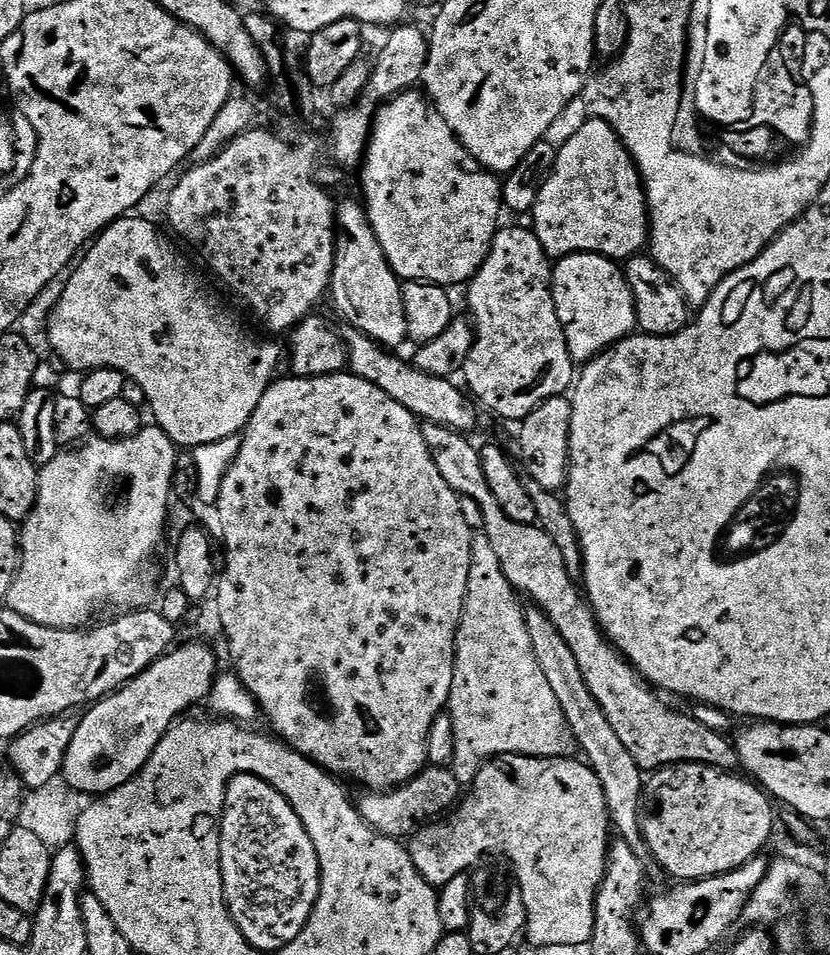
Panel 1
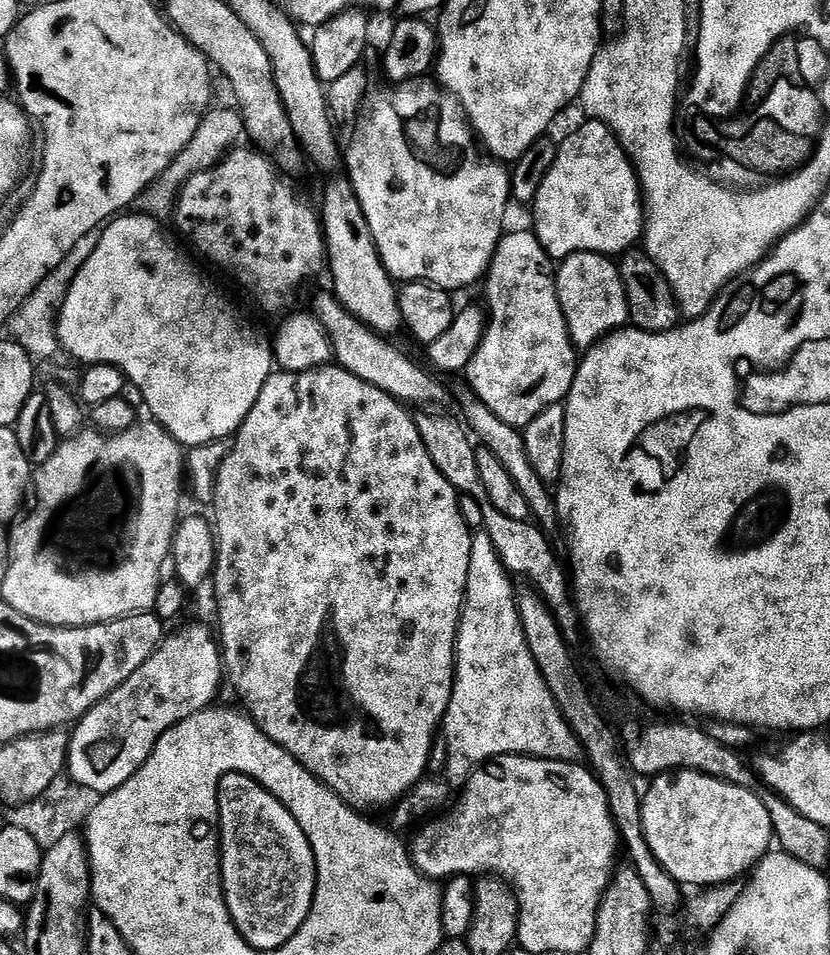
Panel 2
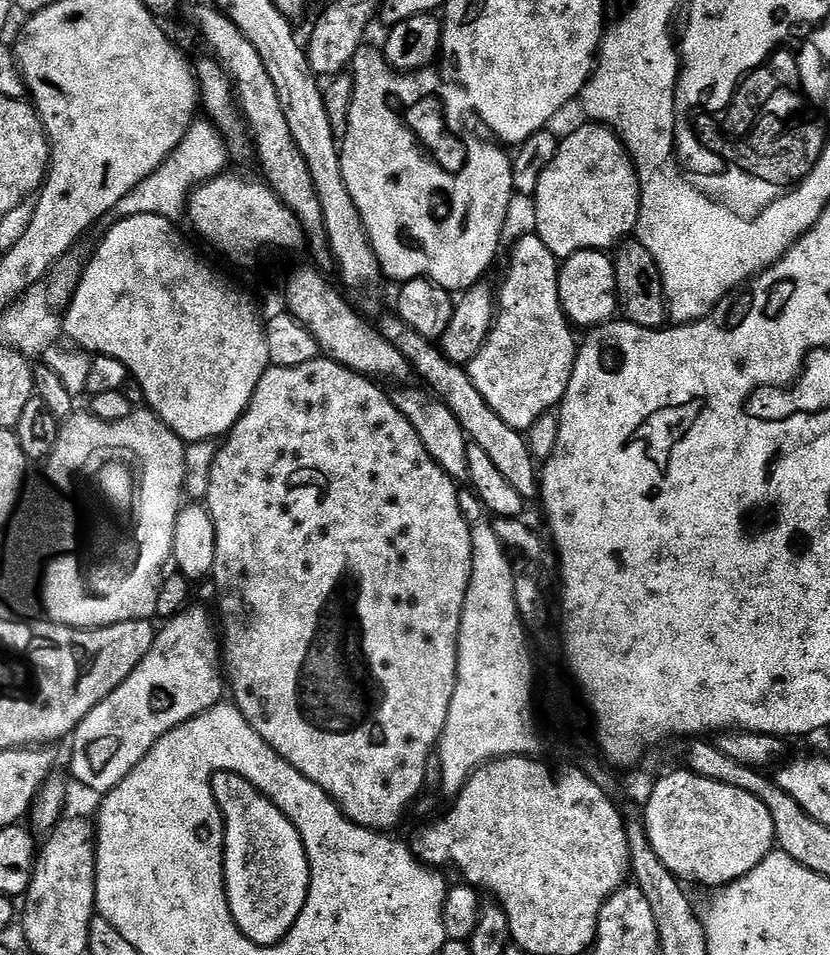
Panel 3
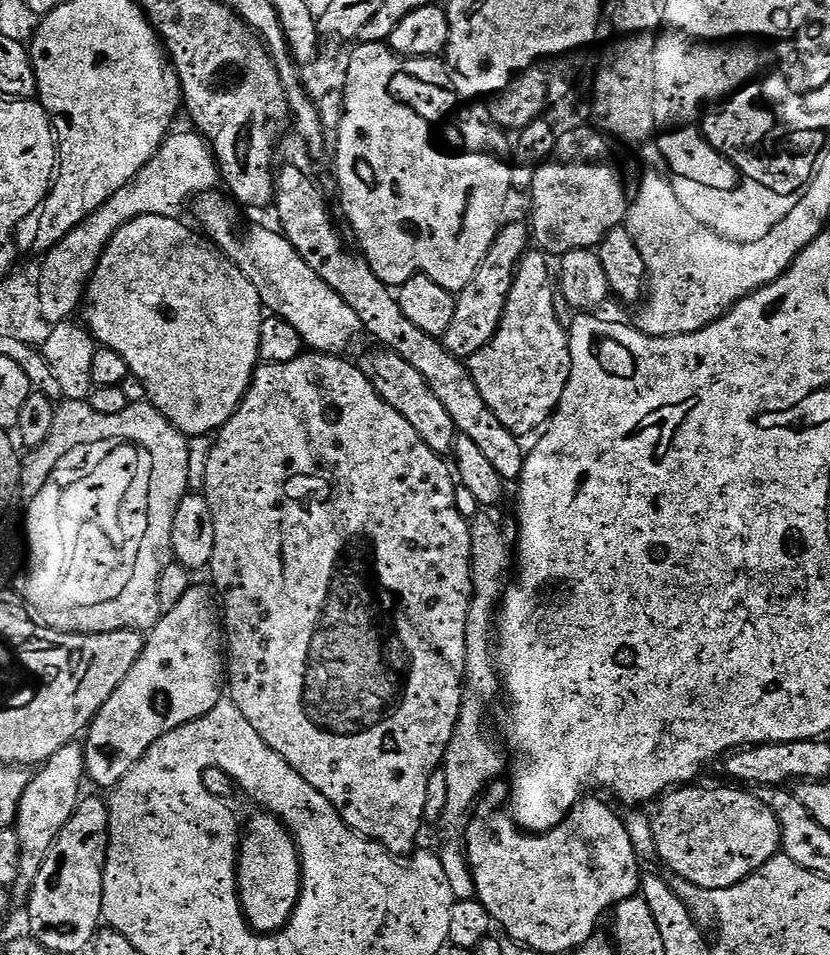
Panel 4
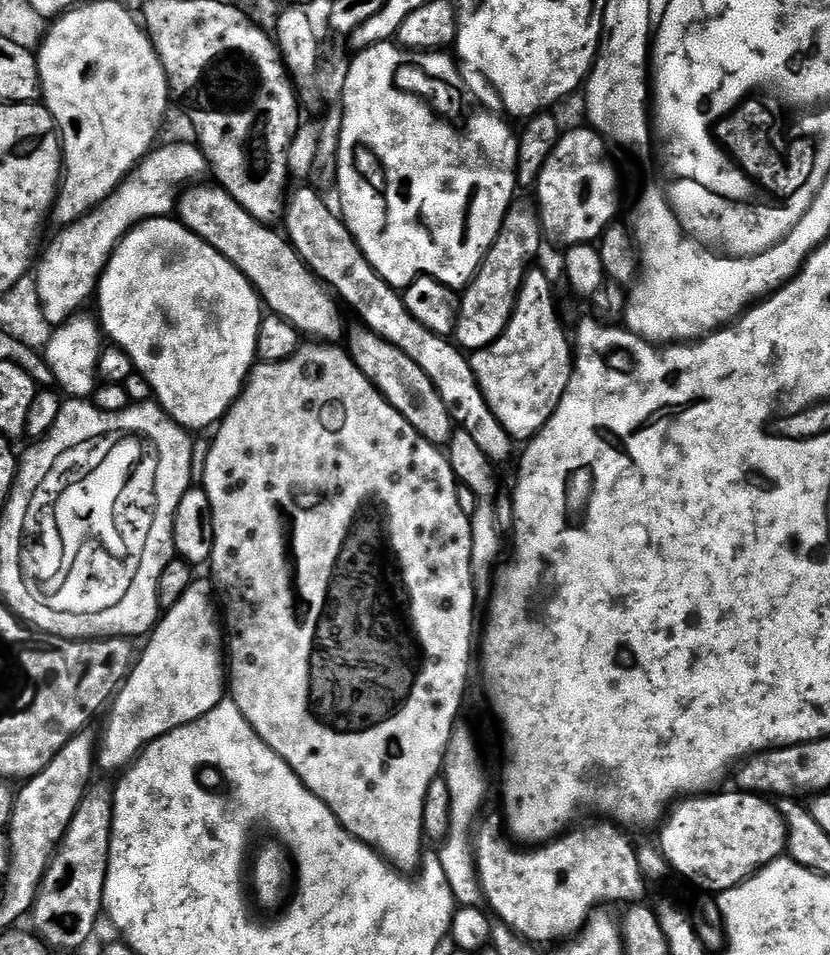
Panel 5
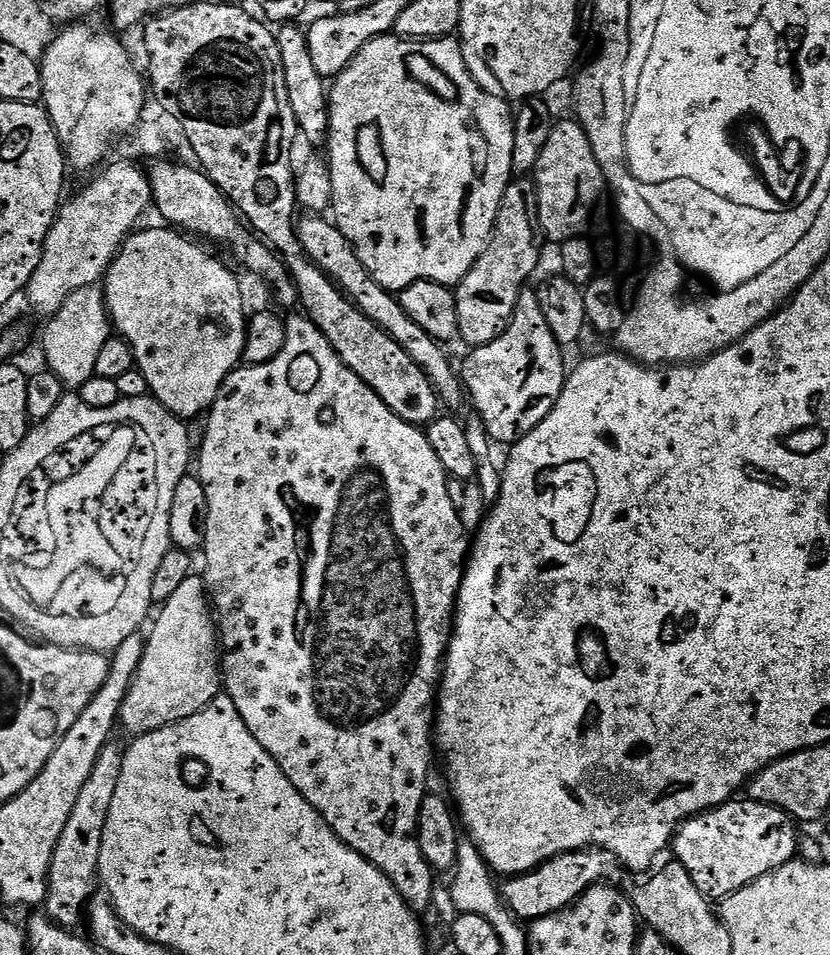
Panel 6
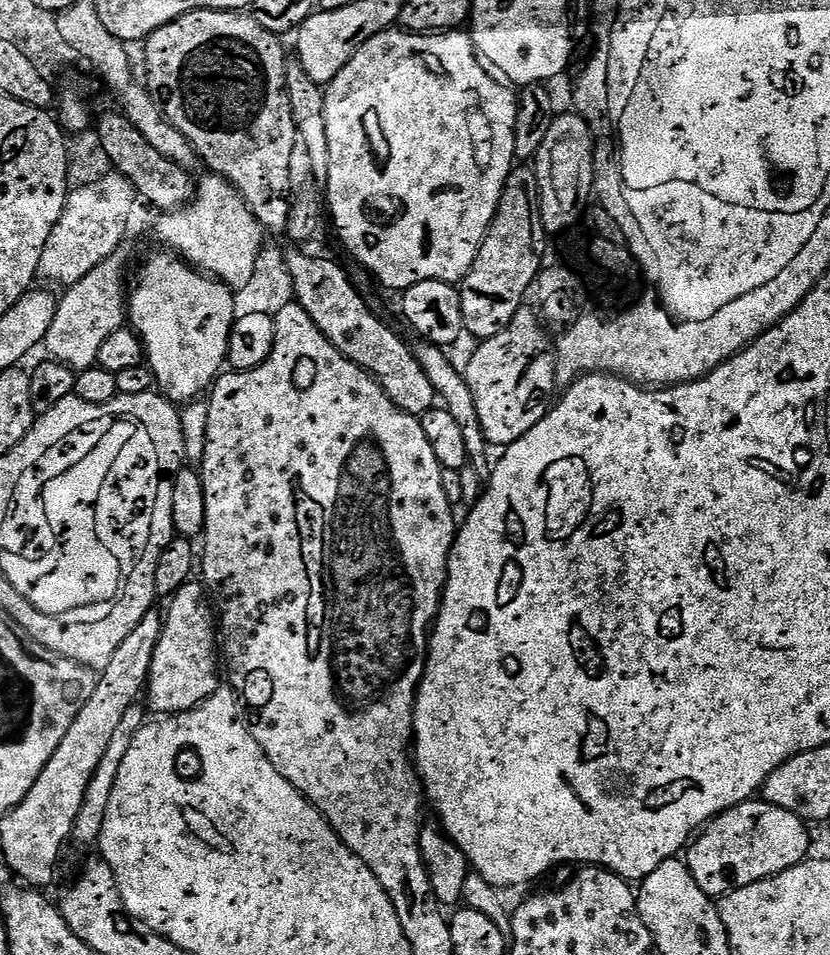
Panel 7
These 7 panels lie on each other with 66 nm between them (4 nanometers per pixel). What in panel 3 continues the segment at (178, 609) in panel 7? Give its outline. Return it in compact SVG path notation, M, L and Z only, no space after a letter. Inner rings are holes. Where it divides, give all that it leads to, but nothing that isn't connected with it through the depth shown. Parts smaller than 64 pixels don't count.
M188 606L177 613L172 619L169 619L157 631L156 641L150 646L150 650L146 654L146 658L142 658L142 662L138 662L138 666L126 678L126 682L122 682L122 686L115 688L107 698L92 711L89 716L79 724L75 730L74 735L71 737L72 743L72 772L76 775L76 780L80 784L85 784L88 788L93 788L94 791L100 792L99 794L107 794L113 788L117 788L127 776L132 773L134 766L138 766L138 762L142 762L142 758L146 758L146 754L152 747L155 746L156 740L162 738L170 730L174 730L179 724L184 724L188 720L194 719L196 716L201 716L206 710L210 710L215 704L221 703L226 696L226 676L222 671L222 644L218 639L218 632L212 629L212 620L208 617L208 612L204 608L192 608Z

